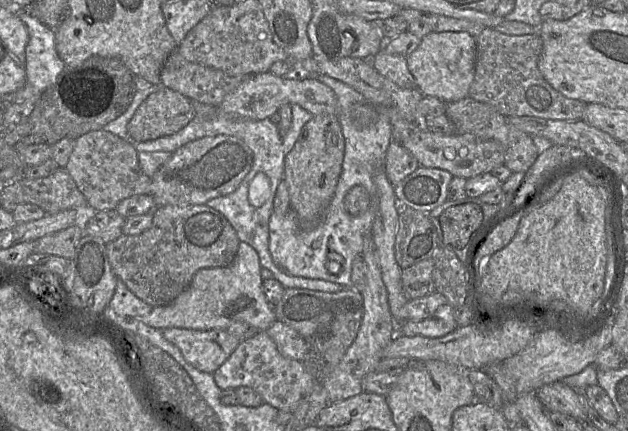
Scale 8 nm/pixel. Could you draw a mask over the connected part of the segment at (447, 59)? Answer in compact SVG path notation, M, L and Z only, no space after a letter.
M433 32L407 57L407 66L424 97L436 97L444 103L468 97L474 79L476 63L476 37L467 32Z

